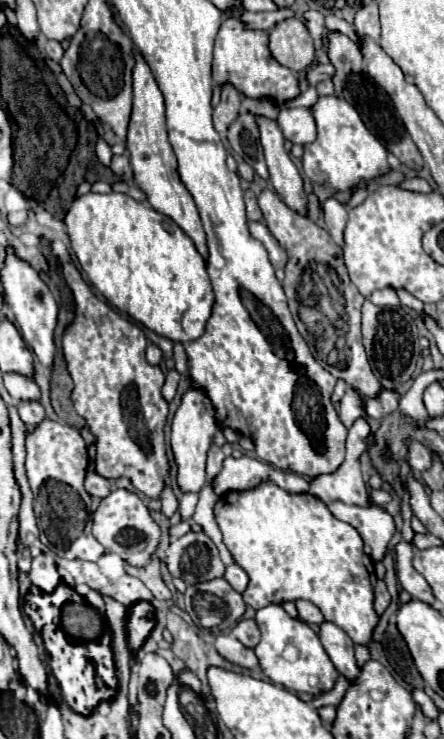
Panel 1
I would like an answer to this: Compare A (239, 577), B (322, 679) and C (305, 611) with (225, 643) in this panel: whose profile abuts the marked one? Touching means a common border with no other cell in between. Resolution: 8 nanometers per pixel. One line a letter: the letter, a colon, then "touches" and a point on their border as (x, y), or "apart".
A: apart
B: touches (256, 657)
C: apart

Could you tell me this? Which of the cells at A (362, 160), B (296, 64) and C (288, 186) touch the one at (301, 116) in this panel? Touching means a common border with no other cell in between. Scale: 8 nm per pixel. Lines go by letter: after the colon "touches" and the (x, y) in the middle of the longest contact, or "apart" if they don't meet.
A: touches (315, 126)
B: apart
C: touches (280, 129)

